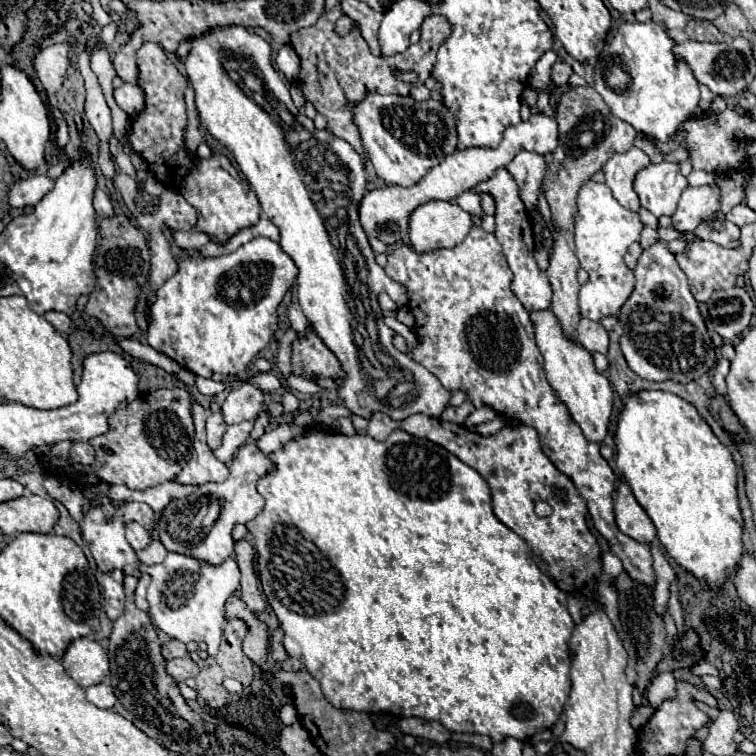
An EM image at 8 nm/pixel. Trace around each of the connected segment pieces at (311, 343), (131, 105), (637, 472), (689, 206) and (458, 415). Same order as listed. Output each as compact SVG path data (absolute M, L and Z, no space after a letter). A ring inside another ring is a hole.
M308 329L304 339L292 343L292 373L302 377L342 377L342 369L334 353Z
M124 83L120 89L114 91L114 97L118 107L126 111L130 117L144 109L144 91L134 83Z
M640 391L626 399L616 429L616 467L628 481L636 501L652 519L658 541L684 571L692 573L710 589L722 589L736 575L736 565L744 553L744 519L736 493L736 463L730 451L716 439L698 411L674 393Z
M714 185L688 187L680 197L676 213L672 215L672 227L678 233L690 233L704 219L712 217L718 211L718 207L718 189Z
M464 401L460 407L446 407L440 419L442 421L452 421L456 425L462 425L472 411L474 411L474 405L470 401Z

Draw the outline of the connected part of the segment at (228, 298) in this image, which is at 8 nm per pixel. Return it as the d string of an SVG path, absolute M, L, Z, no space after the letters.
M256 237L234 253L212 259L204 259L200 255L184 257L178 263L178 273L160 287L158 299L150 307L148 343L156 351L168 355L200 377L210 377L214 373L224 377L240 375L250 365L250 361L268 345L274 331L278 329L276 309L296 281L298 269L294 261L282 251L278 243L266 237Z

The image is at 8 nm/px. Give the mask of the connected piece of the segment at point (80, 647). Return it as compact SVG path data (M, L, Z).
M80 637L70 643L62 657L66 673L84 689L98 685L108 675L108 655L100 643Z

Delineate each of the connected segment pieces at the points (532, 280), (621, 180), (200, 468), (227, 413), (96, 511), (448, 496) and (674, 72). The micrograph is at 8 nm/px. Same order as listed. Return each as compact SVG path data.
M500 167L488 181L480 181L476 183L472 189L472 193L488 193L494 197L496 203L496 239L504 249L506 261L510 271L514 273L510 289L514 291L514 295L518 297L518 301L528 309L528 311L536 311L536 309L550 309L552 305L552 287L548 285L548 277L544 271L540 271L540 267L536 265L534 259L534 231L532 231L532 221L526 213L524 203L520 201L520 191L516 181L512 179L512 175L508 173L506 167Z
M630 147L626 153L610 157L608 163L604 165L606 185L610 187L610 191L616 197L616 201L620 205L624 205L626 209L632 209L632 211L640 209L638 195L632 189L632 179L648 163L650 163L650 159L642 149Z
M192 401L192 419L196 425L194 453L192 453L192 459L184 465L184 469L178 473L176 481L186 485L204 485L208 481L224 481L230 469L214 457L212 449L208 449L208 443L204 441L206 411L198 401Z
M242 383L240 387L228 393L222 405L222 415L228 425L234 425L246 419L248 421L256 419L262 409L264 409L264 393L250 383Z
M104 503L104 505L92 507L84 515L84 521L80 525L82 539L88 543L88 547L92 551L92 557L96 559L96 565L98 565L100 571L108 573L112 569L122 569L126 575L140 577L140 571L138 571L138 563L140 561L138 561L134 549L130 547L130 543L124 537L124 523L126 521L132 521L132 519L138 519L138 523L142 527L152 529L156 517L154 517L154 511L146 503L124 503L120 509L116 509L112 503Z
M312 429L304 437L292 439L282 449L270 453L270 459L276 471L258 481L258 493L266 499L266 505L246 525L258 551L260 583L284 631L288 655L306 665L306 671L316 677L322 685L322 693L334 707L438 721L448 731L488 735L494 743L508 737L526 743L532 735L550 729L558 721L572 687L572 653L568 639L574 621L566 609L568 593L562 591L550 575L540 571L526 541L494 515L490 487L472 467L444 447L408 435L406 431L394 431L386 441L378 443L368 435L346 437Z
M622 23L612 39L606 41L604 53L608 57L618 55L622 59L622 65L626 65L632 79L630 87L616 91L606 83L602 67L598 65L594 69L594 89L604 97L612 113L618 119L630 123L638 133L656 141L668 141L680 129L680 123L694 115L700 103L698 81L692 77L692 69L688 69L684 61L676 61L676 55L672 53L674 45L676 41L668 37L668 31L660 23Z

